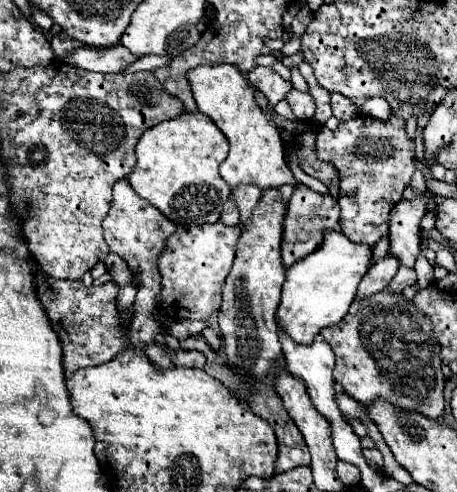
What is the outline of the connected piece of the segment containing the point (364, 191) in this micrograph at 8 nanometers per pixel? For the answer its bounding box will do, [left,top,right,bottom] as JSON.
[317,115,415,247]

